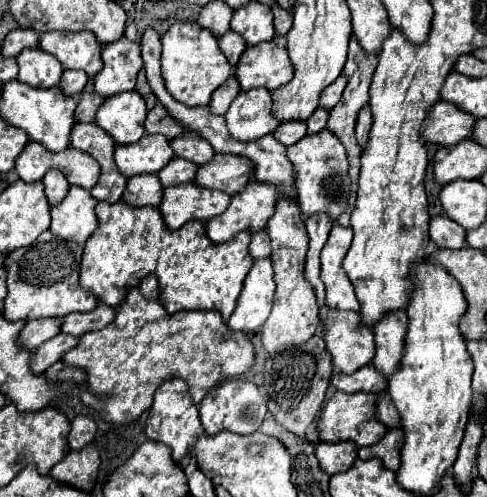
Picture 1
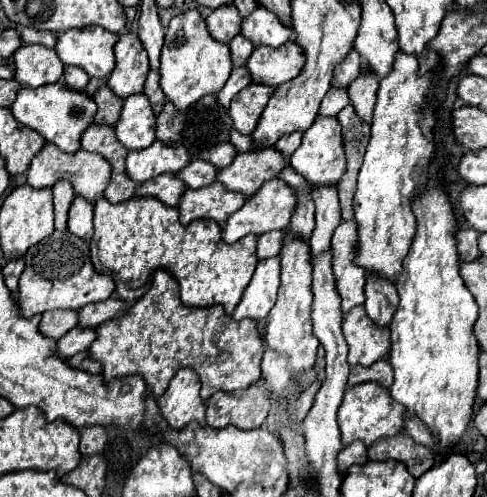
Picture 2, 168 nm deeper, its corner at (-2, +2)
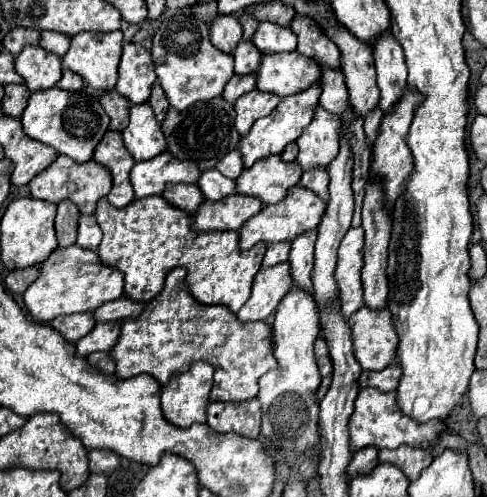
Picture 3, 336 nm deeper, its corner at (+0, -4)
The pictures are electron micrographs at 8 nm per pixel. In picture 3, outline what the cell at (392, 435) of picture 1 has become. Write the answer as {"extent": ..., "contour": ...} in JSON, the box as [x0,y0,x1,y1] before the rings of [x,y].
{"extent":[379,445,433,481],"contour":[[[401,445],[397,449],[381,449],[379,451],[379,463],[393,463],[407,475],[409,481],[415,481],[425,467],[429,467],[433,461],[431,449],[417,449],[409,445]]]}

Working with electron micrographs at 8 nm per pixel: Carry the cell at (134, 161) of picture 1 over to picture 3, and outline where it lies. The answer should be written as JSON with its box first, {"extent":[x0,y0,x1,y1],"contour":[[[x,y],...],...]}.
{"extent":[131,151,201,197],"contour":[[[169,151],[149,161],[137,161],[131,169],[131,185],[135,197],[159,195],[165,183],[197,183],[201,171],[193,161],[179,161]]]}

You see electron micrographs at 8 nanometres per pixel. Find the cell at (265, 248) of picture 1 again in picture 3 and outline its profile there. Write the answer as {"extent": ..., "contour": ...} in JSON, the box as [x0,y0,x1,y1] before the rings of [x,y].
{"extent":[263,241,289,267],"contour":[[[281,241],[281,243],[271,243],[265,251],[265,257],[263,257],[263,267],[271,267],[271,265],[277,265],[277,263],[283,263],[287,261],[289,257],[289,243],[287,241]]]}

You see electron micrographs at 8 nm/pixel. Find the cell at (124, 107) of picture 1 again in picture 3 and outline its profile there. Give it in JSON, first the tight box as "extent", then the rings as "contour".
{"extent":[123,103,165,161],"contour":[[[147,103],[133,105],[129,125],[125,127],[123,143],[135,161],[147,161],[165,151],[165,137]]]}

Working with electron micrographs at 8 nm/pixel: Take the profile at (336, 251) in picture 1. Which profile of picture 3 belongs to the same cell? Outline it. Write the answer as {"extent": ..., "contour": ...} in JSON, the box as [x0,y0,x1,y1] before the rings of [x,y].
{"extent":[335,227,365,315],"contour":[[[351,227],[341,239],[339,259],[335,269],[335,281],[339,285],[341,313],[353,315],[365,303],[361,299],[361,269],[363,269],[363,229]]]}

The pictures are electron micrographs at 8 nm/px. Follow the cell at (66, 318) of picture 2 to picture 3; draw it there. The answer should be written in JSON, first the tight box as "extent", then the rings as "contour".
{"extent":[51,315,95,343],"contour":[[[63,315],[63,317],[53,319],[51,327],[59,331],[65,341],[75,343],[83,335],[87,335],[87,331],[95,327],[95,323],[93,323],[93,315],[69,315],[69,317]]]}

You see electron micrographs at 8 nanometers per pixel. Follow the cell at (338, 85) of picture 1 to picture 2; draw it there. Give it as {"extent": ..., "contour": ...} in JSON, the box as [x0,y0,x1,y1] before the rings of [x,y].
{"extent":[333,49,361,87],"contour":[[[351,49],[347,53],[347,57],[335,67],[333,85],[335,87],[347,87],[355,77],[359,77],[359,73],[361,73],[361,57],[355,49]]]}

